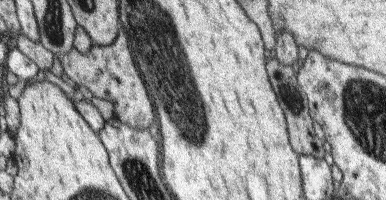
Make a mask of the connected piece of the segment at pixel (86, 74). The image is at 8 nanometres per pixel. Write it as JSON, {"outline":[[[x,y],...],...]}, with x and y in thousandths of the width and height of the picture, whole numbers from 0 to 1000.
{"outline":[[[311,145],[295,220],[238,220],[223,265],[187,240],[174,270],[150,270],[166,365],[199,415],[218,425],[244,480],[277,495],[295,520],[295,585],[352,645],[378,645],[399,615],[407,565],[381,425],[360,360],[329,165]]]}

